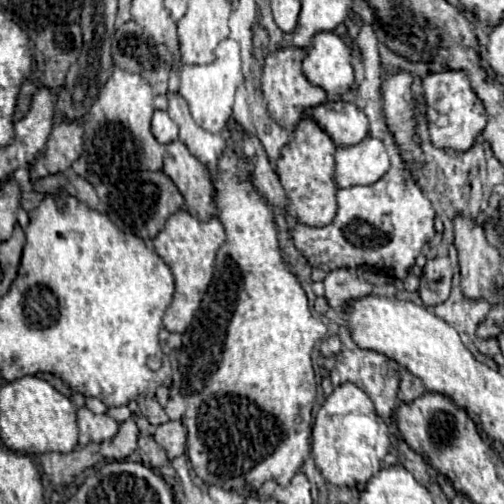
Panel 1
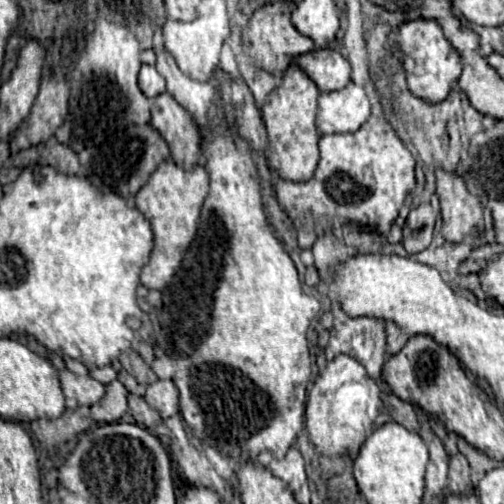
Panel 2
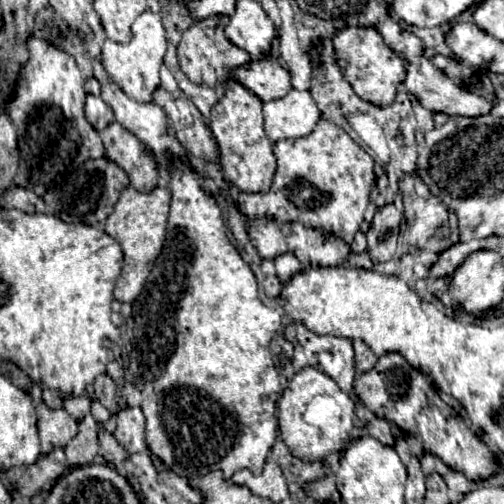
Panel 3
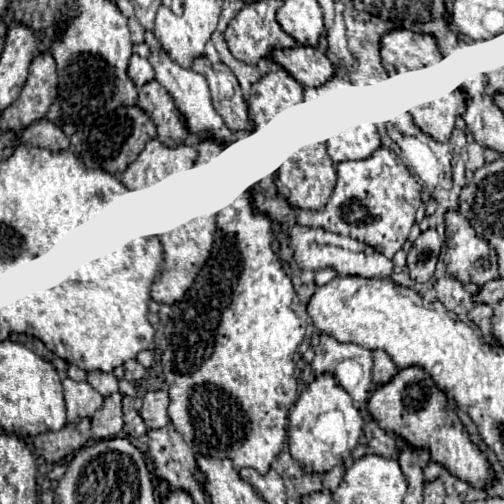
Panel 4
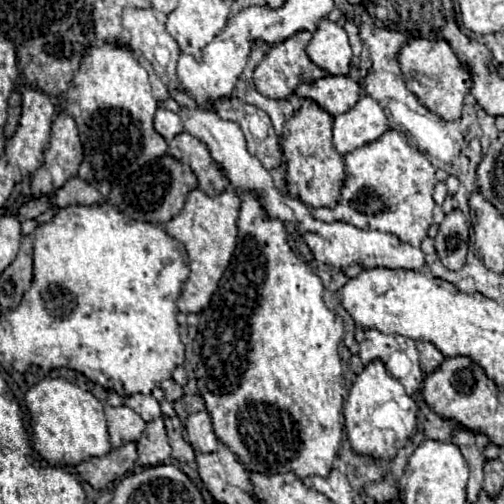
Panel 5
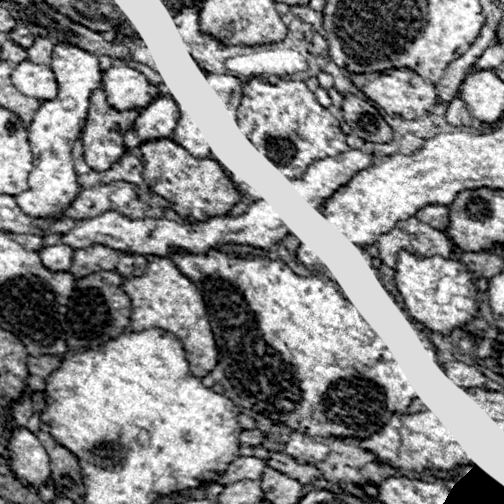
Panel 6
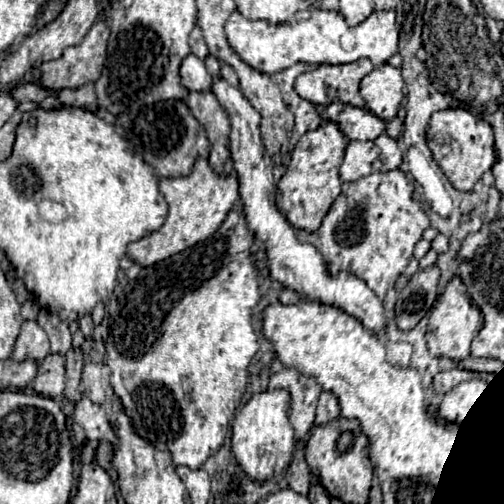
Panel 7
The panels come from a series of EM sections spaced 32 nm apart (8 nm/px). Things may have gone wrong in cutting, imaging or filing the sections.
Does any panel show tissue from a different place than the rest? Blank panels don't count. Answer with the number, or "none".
none

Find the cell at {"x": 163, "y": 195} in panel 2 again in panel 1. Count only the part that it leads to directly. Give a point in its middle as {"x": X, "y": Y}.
{"x": 188, "y": 247}

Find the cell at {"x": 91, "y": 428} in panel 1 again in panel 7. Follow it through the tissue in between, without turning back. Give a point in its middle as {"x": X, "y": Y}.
{"x": 33, "y": 343}

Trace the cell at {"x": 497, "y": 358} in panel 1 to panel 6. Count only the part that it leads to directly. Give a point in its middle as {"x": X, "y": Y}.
{"x": 458, "y": 115}

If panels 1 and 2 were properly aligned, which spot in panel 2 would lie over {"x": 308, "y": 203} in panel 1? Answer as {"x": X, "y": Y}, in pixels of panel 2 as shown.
{"x": 291, "y": 152}

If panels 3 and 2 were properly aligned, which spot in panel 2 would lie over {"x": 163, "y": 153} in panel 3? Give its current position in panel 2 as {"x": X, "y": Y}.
{"x": 208, "y": 130}

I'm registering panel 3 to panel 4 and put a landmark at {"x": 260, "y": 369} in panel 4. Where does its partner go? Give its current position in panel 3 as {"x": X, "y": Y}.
{"x": 233, "y": 363}

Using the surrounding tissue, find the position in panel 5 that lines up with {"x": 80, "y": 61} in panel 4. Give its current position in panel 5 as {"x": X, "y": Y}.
{"x": 102, "y": 120}

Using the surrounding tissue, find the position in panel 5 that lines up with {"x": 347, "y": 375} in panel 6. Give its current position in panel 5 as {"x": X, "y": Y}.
{"x": 284, "y": 409}

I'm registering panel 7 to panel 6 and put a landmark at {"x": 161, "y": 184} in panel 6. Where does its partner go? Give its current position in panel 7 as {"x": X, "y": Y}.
{"x": 303, "y": 153}

